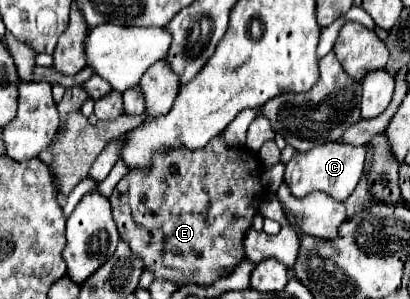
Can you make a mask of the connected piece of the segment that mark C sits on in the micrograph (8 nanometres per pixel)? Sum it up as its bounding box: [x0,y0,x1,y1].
[285,142,369,202]

